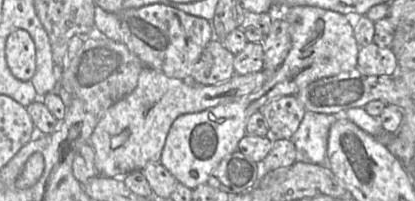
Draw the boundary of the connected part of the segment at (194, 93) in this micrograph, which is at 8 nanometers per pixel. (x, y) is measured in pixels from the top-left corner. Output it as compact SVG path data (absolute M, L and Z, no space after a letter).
M144 66L136 88L104 113L91 134L89 143L95 152L98 176L123 178L133 171L142 171L150 162L160 162L169 130L179 116L246 97L260 89L273 73L262 69L246 75L235 74L223 83L210 86L171 78Z

